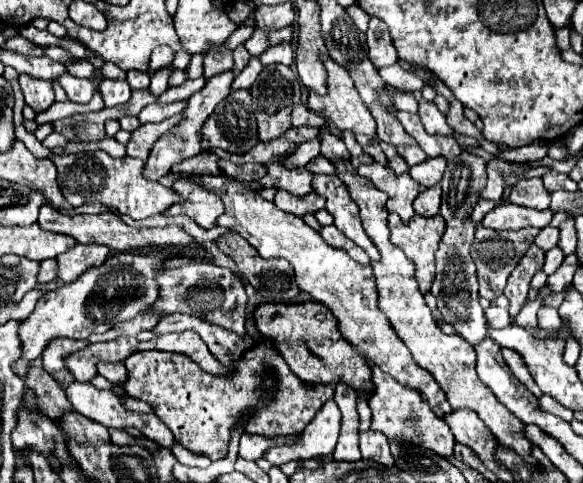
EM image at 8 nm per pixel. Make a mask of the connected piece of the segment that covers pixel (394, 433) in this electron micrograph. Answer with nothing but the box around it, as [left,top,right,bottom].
[369,366,455,460]

